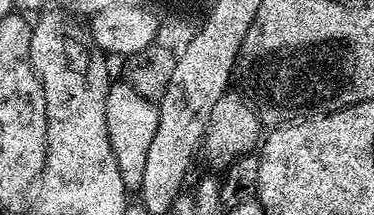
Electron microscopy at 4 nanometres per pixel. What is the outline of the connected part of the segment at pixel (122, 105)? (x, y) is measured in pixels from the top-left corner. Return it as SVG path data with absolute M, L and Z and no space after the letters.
M126 80L113 81L106 96L106 132L110 136L110 148L118 160L118 172L122 172L122 184L129 192L139 191L143 184L147 152L158 131L160 107L153 99L138 96Z

